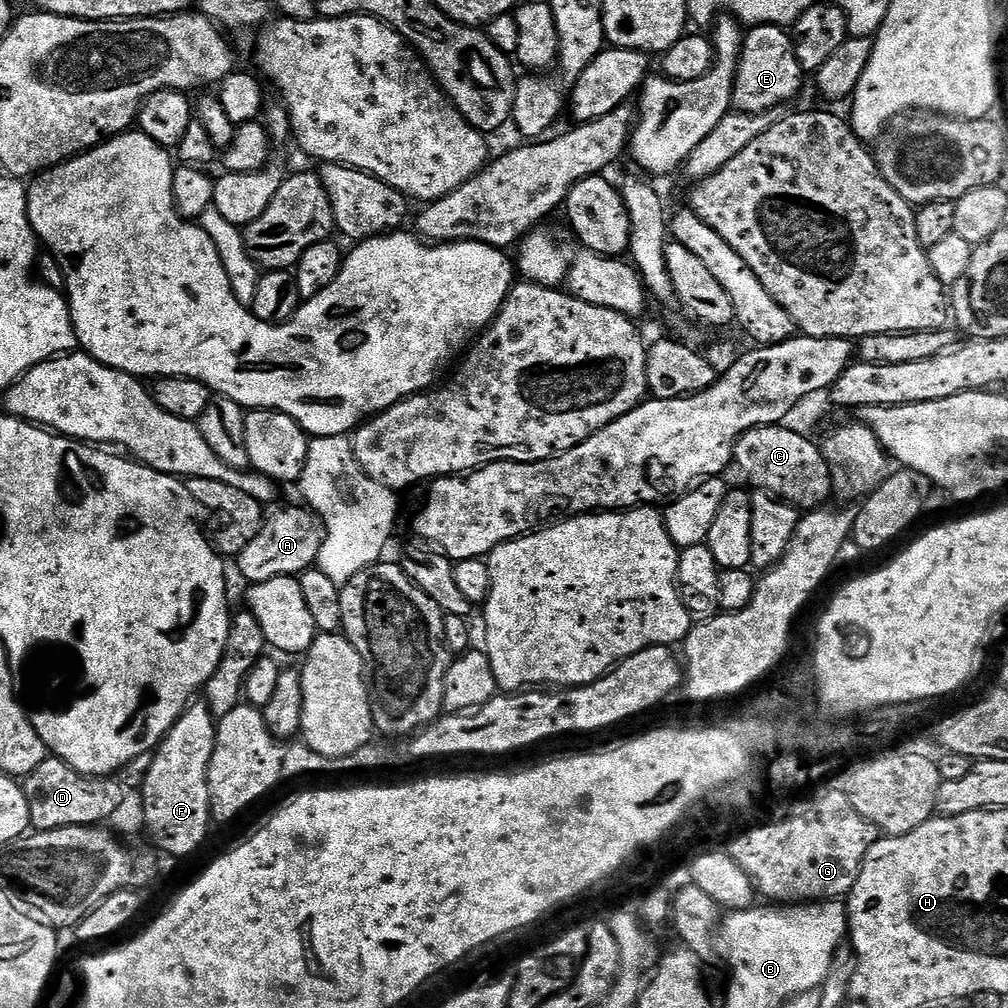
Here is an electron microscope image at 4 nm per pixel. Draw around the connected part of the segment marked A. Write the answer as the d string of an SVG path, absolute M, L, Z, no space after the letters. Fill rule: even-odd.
M307 507L284 508L265 519L254 538L250 538L246 548L235 557L234 564L240 567L249 585L266 582L275 576L299 577L300 573L316 564L321 539L321 525Z

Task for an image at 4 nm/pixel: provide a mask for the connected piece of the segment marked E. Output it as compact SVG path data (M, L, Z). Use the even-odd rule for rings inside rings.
M758 24L747 29L742 36L742 47L739 49L740 61L734 78L732 91L732 108L738 112L759 114L771 108L784 106L800 92L806 80L802 66L794 54L792 33L787 27L778 24Z

